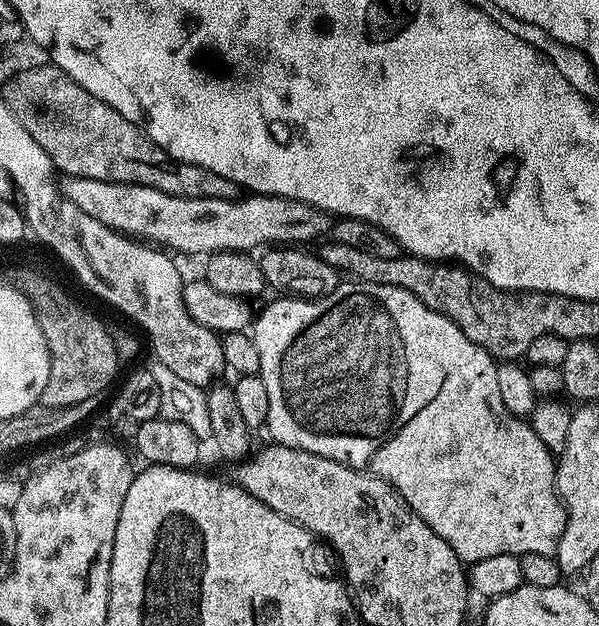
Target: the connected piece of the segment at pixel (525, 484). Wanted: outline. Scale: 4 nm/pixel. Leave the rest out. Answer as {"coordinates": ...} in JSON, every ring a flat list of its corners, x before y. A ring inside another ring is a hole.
{"coordinates":[[355,279,345,280,337,285,333,293,328,293,324,297,315,299,292,299,289,305,284,305,280,309,280,317,268,317,265,321,260,321,251,326,250,336,252,342,256,345,258,351,258,359,260,360,260,371,258,376,262,379,262,383,266,383,266,399,268,400,268,419,266,422,266,430,273,442,286,447,294,447,302,451,310,451,314,455,322,455,326,459,334,459,343,465,349,465,351,469,367,471,373,477,380,477,387,485,391,485,393,489,399,493,400,498,409,505,418,516,427,523,435,533,442,539,446,539,446,543,450,543,450,547,456,552,461,562,471,563,473,561,481,561,490,555,498,555,499,553,537,553,538,555,553,556,556,551,556,543,560,539,560,532,564,529,566,520,566,510,556,495,556,466,554,464,554,455,546,448,538,435,531,429,529,422,522,417,515,417,510,411,506,411,506,403,502,403,502,399,496,390,496,366,497,362,484,350,480,345,476,345,470,339,466,339,466,335,453,321,446,315,442,315,438,311,428,309,426,303,419,301,414,295,410,295,410,291,402,291,398,287,390,287,389,285,379,285,378,283,366,283,365,281,357,281]]}

